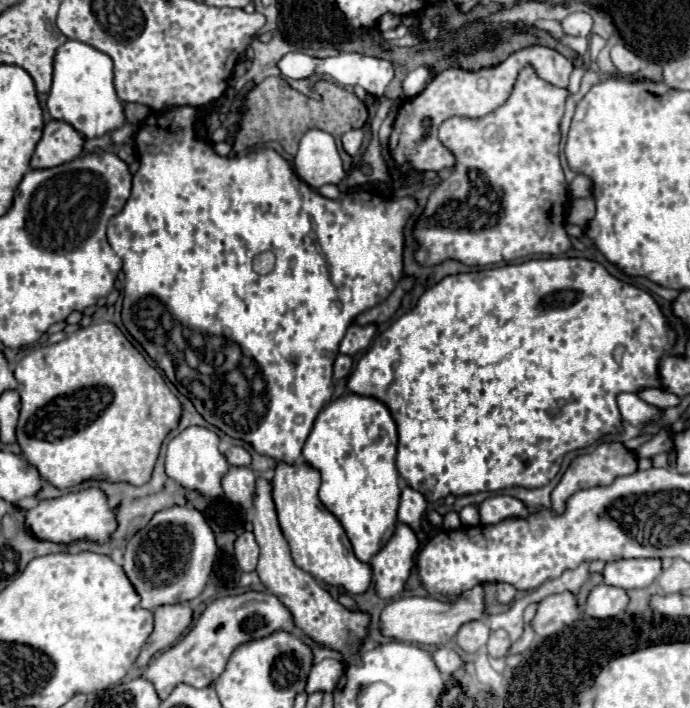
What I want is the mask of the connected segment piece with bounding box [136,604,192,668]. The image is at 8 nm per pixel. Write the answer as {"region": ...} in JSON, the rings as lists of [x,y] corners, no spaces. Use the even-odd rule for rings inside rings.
{"region":[[[170,604],[170,606],[156,608],[154,630],[144,642],[144,648],[140,650],[136,666],[144,668],[156,652],[170,648],[176,642],[176,638],[188,628],[190,622],[192,622],[192,610],[186,608],[184,604]]]}

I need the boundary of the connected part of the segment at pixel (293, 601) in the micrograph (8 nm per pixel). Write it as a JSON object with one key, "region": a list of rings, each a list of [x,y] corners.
{"region":[[[258,480],[256,488],[256,498],[254,498],[254,510],[252,510],[252,524],[254,524],[254,536],[260,546],[260,562],[258,562],[258,576],[266,584],[266,588],[276,594],[292,612],[296,626],[312,638],[316,644],[326,646],[330,650],[336,650],[342,654],[346,630],[350,628],[356,632],[360,638],[368,638],[368,626],[370,626],[370,614],[364,610],[348,610],[344,608],[338,600],[330,596],[326,588],[322,588],[316,578],[302,568],[298,568],[292,560],[290,546],[278,526],[272,494],[270,494],[270,482],[268,480]]]}

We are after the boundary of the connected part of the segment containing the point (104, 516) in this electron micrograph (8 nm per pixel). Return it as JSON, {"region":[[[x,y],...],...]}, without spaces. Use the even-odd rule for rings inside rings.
{"region":[[[88,488],[88,490],[64,494],[60,498],[40,500],[40,504],[36,508],[26,510],[24,526],[38,540],[70,544],[72,540],[88,538],[88,540],[96,540],[96,542],[106,542],[110,532],[114,532],[114,528],[116,528],[116,520],[114,520],[114,512],[108,508],[106,496],[98,488]]]}

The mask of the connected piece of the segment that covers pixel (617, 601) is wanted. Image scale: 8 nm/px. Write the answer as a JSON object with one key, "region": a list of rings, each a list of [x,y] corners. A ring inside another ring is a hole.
{"region":[[[600,584],[596,586],[584,604],[584,614],[590,618],[612,618],[618,616],[628,606],[628,594],[622,588]]]}

